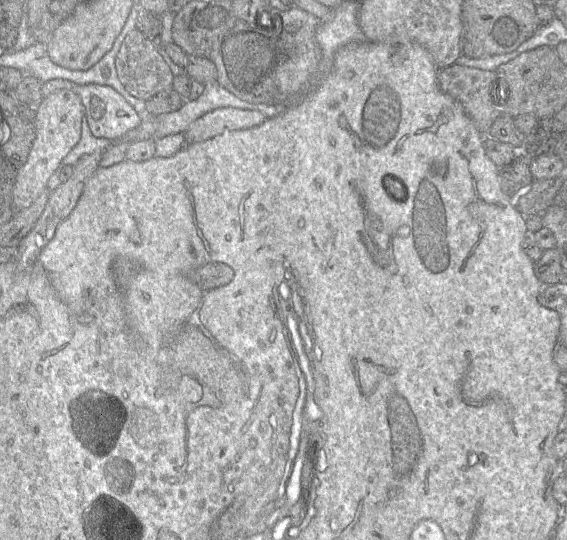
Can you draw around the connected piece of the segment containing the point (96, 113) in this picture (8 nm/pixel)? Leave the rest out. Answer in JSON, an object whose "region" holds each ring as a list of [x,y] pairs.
{"region":[[[53,79],[43,82],[41,86],[42,97],[52,93],[69,90],[80,96],[85,108],[85,116],[91,133],[97,138],[105,138],[112,142],[120,140],[129,130],[141,124],[141,115],[119,94],[115,89],[107,85],[76,84],[69,80]]]}

